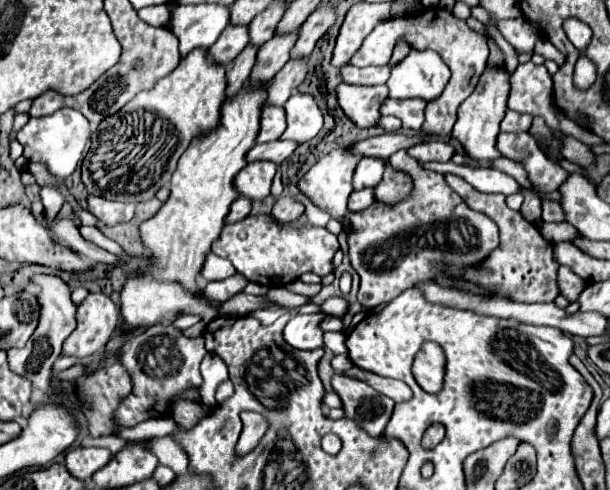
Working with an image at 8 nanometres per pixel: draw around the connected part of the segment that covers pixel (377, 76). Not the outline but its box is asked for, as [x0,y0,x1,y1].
[342,64,390,86]

